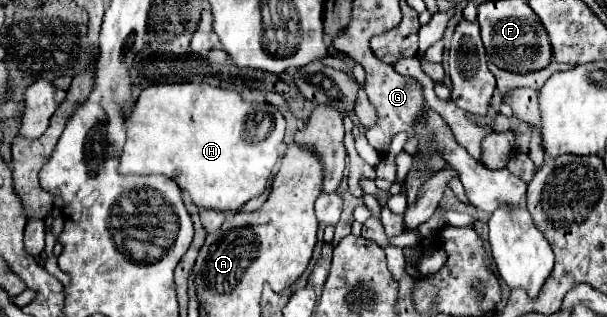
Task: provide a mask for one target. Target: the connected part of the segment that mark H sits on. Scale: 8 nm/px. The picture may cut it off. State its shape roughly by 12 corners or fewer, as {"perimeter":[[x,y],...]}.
{"perimeter":[[208,83],[146,87],[122,173],[200,209],[266,189],[286,121]]}

